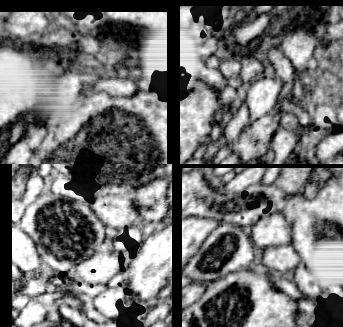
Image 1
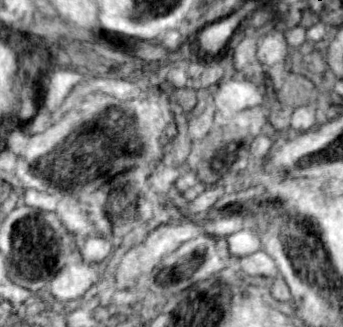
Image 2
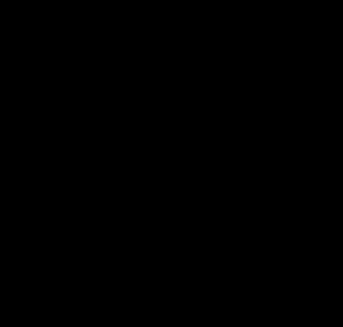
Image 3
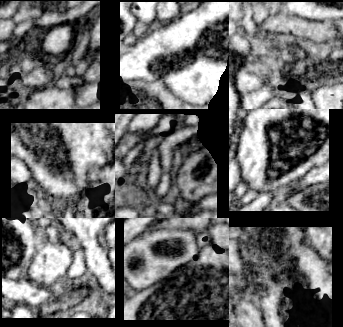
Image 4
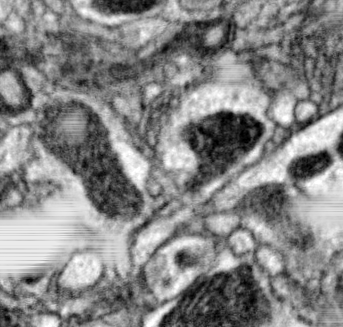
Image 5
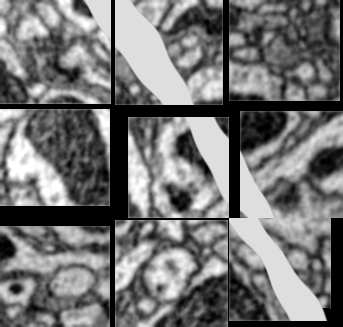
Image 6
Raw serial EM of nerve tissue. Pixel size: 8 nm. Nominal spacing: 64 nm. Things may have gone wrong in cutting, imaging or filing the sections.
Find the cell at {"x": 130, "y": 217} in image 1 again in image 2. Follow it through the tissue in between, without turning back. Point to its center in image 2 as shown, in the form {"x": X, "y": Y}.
{"x": 74, "y": 215}

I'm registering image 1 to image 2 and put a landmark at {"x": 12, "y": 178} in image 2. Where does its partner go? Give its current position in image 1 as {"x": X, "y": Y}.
{"x": 40, "y": 164}

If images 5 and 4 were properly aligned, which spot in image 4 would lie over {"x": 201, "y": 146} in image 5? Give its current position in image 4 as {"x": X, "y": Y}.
{"x": 273, "y": 141}

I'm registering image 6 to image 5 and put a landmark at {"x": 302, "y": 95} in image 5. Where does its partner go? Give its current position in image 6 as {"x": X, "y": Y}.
{"x": 311, "y": 77}

